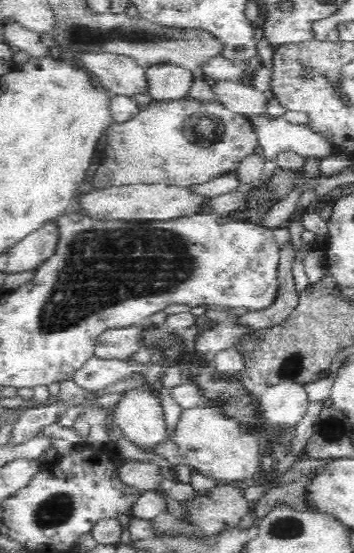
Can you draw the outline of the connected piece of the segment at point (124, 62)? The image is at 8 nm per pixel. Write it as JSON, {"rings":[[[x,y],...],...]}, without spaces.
{"rings":[[[86,54],[78,64],[115,95],[126,97],[148,94],[146,67],[139,66],[129,57],[117,54]]]}

